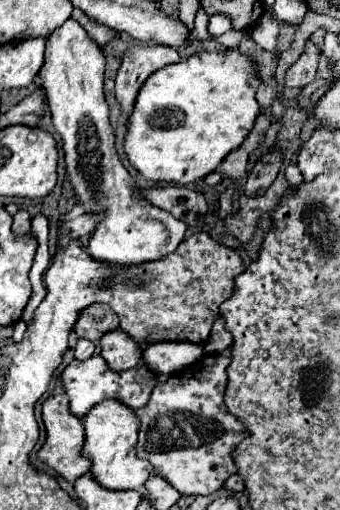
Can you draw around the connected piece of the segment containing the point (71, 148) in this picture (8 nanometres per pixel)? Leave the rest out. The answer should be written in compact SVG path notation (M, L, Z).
M68 18L62 26L58 26L46 40L46 54L44 54L44 66L40 68L42 88L46 92L54 128L64 140L64 154L66 154L66 170L74 184L74 190L78 194L78 202L84 204L88 212L106 212L102 222L96 226L94 236L90 238L88 252L102 262L110 264L124 264L134 266L150 260L158 260L178 248L178 244L184 240L186 224L176 220L166 210L160 210L152 204L148 204L144 198L140 198L140 188L134 184L128 170L122 166L116 148L114 148L114 132L108 122L108 104L104 100L102 80L104 80L104 54L100 46L86 34L86 30L74 20Z

